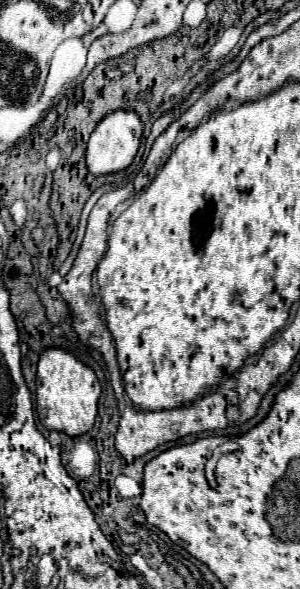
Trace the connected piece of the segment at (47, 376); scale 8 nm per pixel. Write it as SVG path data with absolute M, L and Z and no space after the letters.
M49 348L39 358L37 370L37 416L39 422L51 432L65 432L67 436L81 436L89 432L97 416L97 400L101 396L101 384L91 368L79 362L71 352L61 348Z

